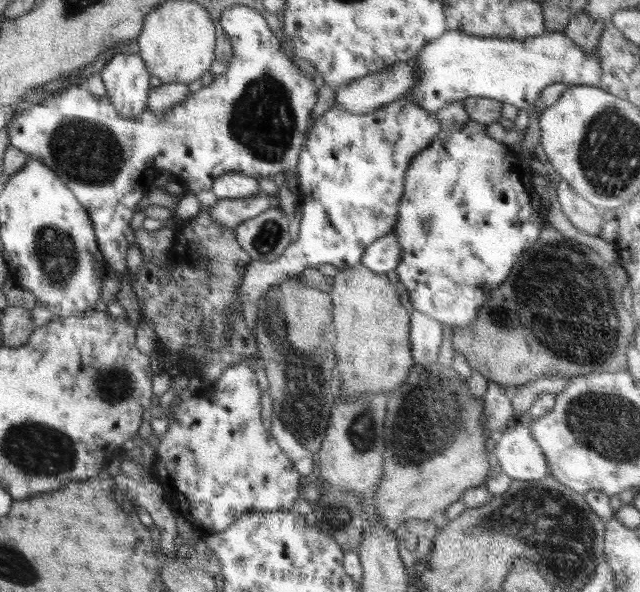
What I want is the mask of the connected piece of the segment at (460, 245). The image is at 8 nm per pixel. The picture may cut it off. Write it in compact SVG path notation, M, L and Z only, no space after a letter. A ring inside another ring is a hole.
M469 120L463 128L458 130L452 126L445 127L435 135L435 139L427 149L423 149L422 152L413 157L411 165L405 173L403 197L399 201L399 215L392 230L395 232L399 244L401 244L401 261L394 270L401 283L406 287L413 308L433 317L442 326L451 325L456 329L466 328L467 325L476 322L478 310L483 306L483 302L487 301L489 292L493 288L499 288L499 284L503 284L501 281L509 275L509 271L511 271L519 256L525 252L525 249L531 248L533 243L539 239L545 218L548 217L548 208L543 205L539 194L533 187L532 179L534 175L529 164L522 159L520 152L515 152L507 144L491 138L486 132L486 126L486 124Z

